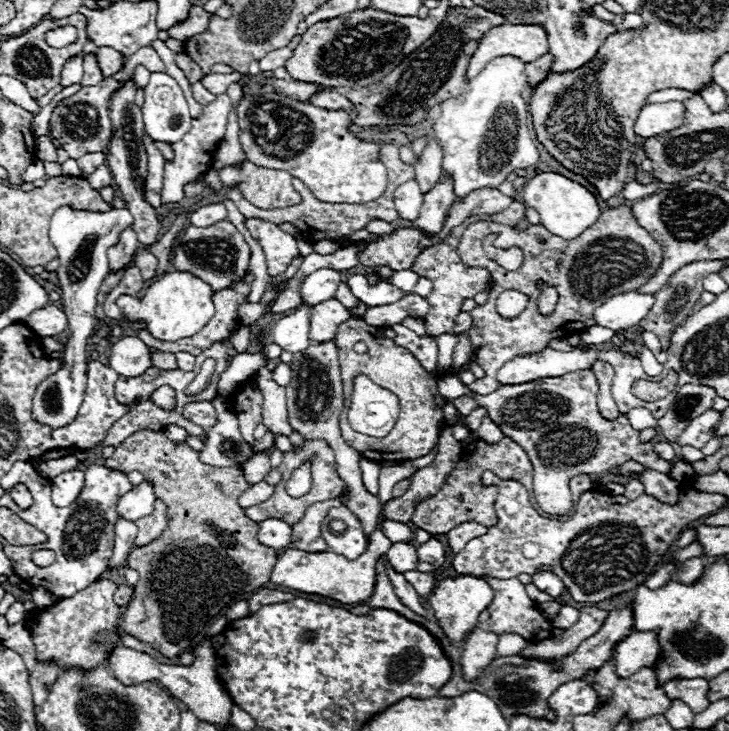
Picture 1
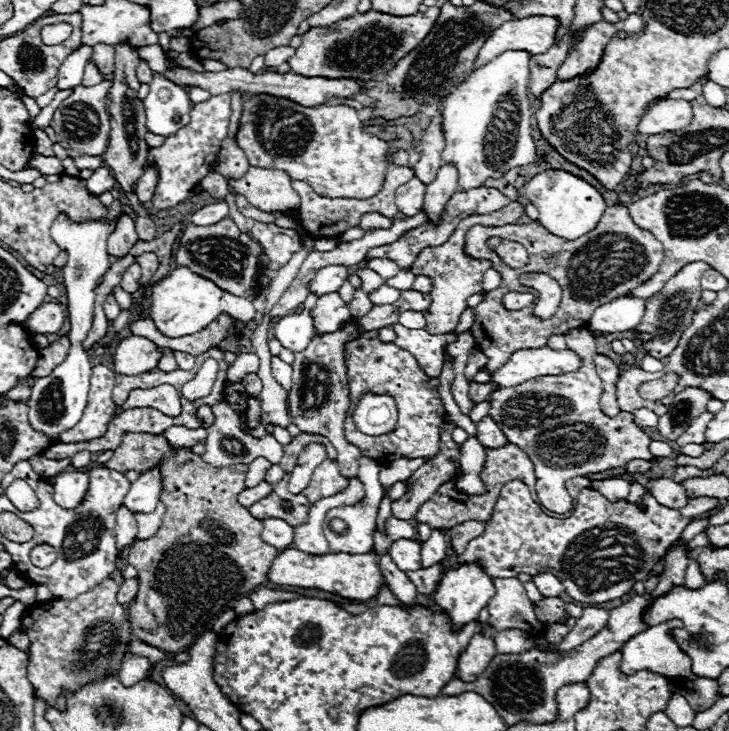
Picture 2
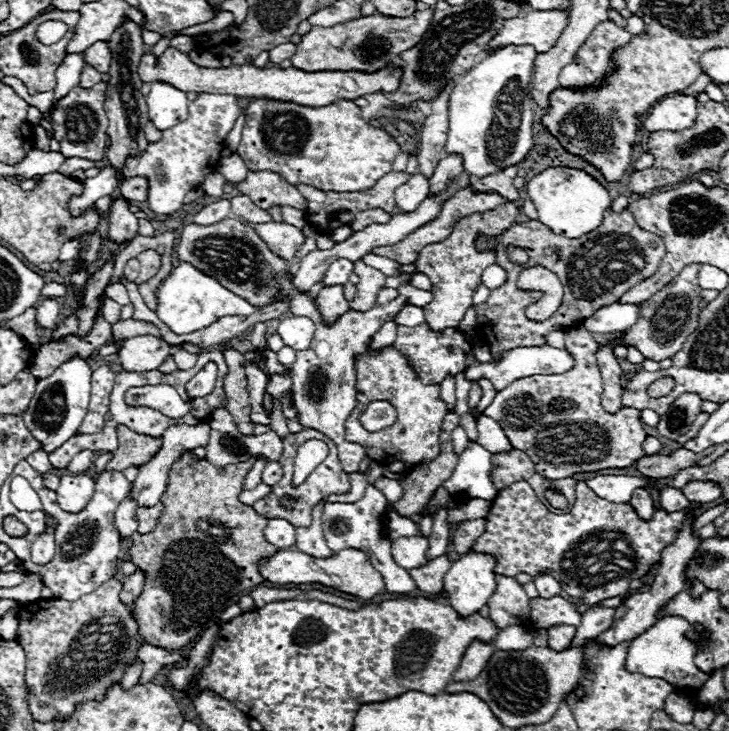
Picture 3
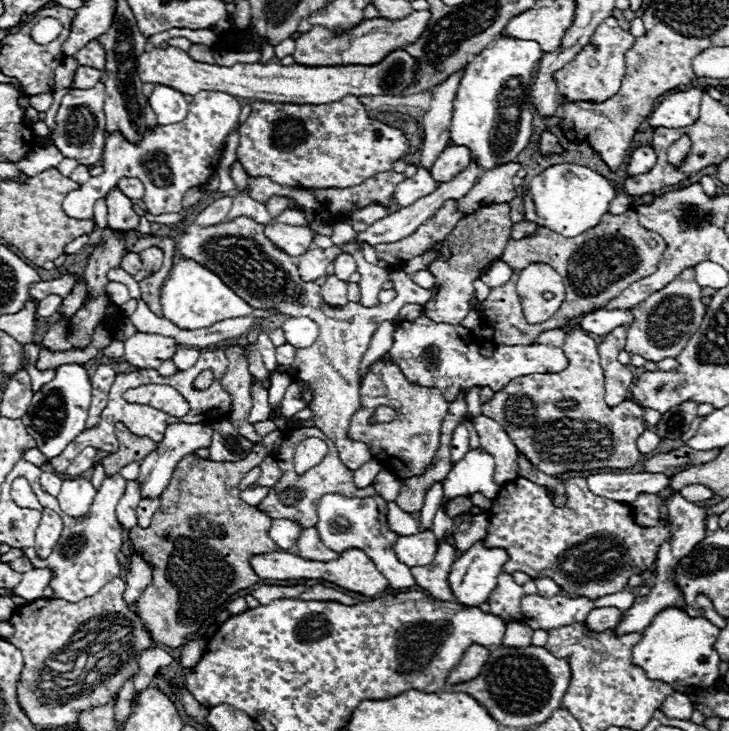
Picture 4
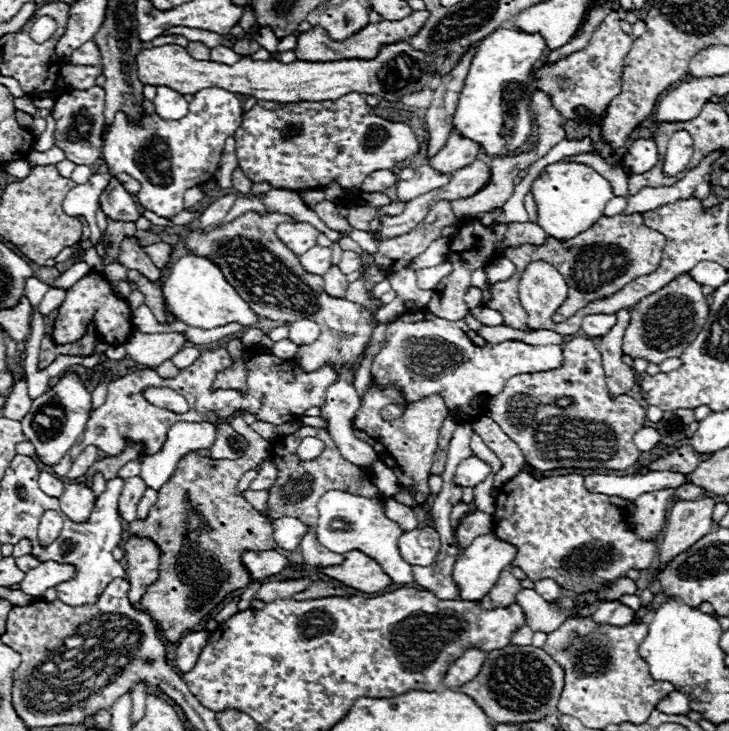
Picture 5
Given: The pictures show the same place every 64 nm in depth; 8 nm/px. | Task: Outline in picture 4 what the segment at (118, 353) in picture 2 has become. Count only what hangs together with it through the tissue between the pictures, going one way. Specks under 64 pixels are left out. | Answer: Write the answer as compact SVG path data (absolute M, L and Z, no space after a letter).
M138 332L124 342L124 360L130 366L152 370L158 368L164 360L170 360L176 354L176 350L178 346L172 338Z

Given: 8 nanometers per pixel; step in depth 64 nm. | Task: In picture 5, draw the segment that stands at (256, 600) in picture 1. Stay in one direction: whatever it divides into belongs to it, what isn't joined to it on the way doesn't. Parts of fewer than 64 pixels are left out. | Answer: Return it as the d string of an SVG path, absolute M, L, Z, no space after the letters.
M306 578L302 580L286 580L286 582L268 582L262 584L260 590L256 592L256 600L262 602L272 602L272 600L280 600L280 598L290 598L298 592L304 592L310 586L310 582Z

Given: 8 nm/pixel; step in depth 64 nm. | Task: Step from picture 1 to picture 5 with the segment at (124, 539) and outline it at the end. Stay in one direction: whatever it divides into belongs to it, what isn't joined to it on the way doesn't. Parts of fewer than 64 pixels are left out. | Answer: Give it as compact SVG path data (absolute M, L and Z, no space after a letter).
M138 476L124 480L122 496L118 500L118 514L124 522L130 524L136 520L136 506L140 502L140 498L144 496L144 490L146 490L146 484Z

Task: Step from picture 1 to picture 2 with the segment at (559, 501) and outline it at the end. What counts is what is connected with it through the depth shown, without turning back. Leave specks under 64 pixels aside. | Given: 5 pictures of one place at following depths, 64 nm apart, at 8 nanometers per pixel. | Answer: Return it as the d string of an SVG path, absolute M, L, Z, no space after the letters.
M576 328L566 334L566 344L570 350L578 352L584 362L576 372L568 372L562 376L540 376L536 380L528 380L524 384L512 386L512 388L498 388L492 392L486 400L490 402L488 416L500 424L502 432L506 434L508 442L520 446L532 460L534 464L534 474L536 474L536 494L540 506L544 506L550 512L556 514L566 514L572 510L572 498L566 498L566 480L574 476L584 476L590 472L604 472L610 468L622 468L630 460L652 460L654 456L650 454L650 438L644 434L634 424L634 416L630 412L620 412L614 418L608 418L600 406L600 392L602 392L602 382L598 378L598 372L594 368L594 354L596 354L596 340L590 336L586 328Z

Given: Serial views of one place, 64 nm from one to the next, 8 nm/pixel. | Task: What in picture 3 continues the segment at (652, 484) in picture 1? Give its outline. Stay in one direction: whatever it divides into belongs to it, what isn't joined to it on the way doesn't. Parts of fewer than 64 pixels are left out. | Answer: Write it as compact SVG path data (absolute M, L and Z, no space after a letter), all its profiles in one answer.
M666 484L666 486L658 488L658 504L662 508L666 508L668 512L678 512L678 510L686 510L690 502L686 500L686 496L682 494L680 488Z

